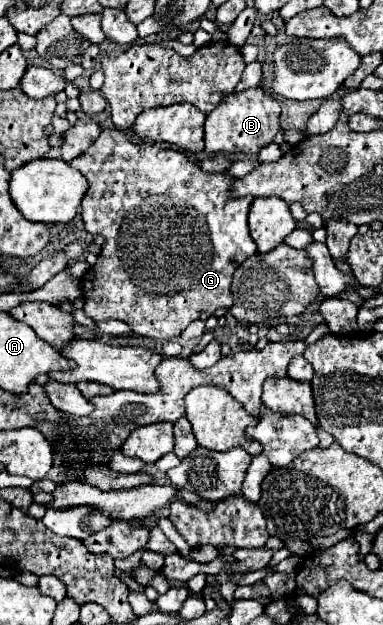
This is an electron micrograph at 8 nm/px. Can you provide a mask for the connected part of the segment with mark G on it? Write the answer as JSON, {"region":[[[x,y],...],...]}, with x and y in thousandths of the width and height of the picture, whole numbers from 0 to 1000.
{"region":[[[274,205],[264,211],[264,218],[232,234],[227,243],[217,243],[211,250],[191,253],[180,259],[196,272],[206,272],[227,291],[232,291],[232,304],[222,307],[217,320],[211,320],[211,346],[222,355],[222,368],[238,374],[264,374],[274,381],[274,390],[264,397],[264,406],[253,410],[248,426],[238,426],[222,442],[211,445],[211,470],[222,480],[217,499],[248,512],[316,512],[332,515],[347,528],[347,534],[358,538],[389,538],[389,541],[462,541],[473,534],[473,528],[488,525],[493,515],[514,512],[525,499],[546,499],[556,502],[567,493],[603,493],[608,486],[608,474],[603,474],[603,448],[608,448],[608,435],[624,429],[629,419],[640,419],[650,410],[666,406],[666,387],[650,378],[650,365],[645,365],[645,339],[650,330],[661,323],[661,317],[634,314],[634,317],[608,317],[598,314],[598,301],[608,285],[593,278],[546,278],[530,275],[514,266],[514,256],[488,256],[488,250],[446,234],[431,230],[347,230],[342,224],[332,224],[326,211],[305,208],[305,205]]]}

